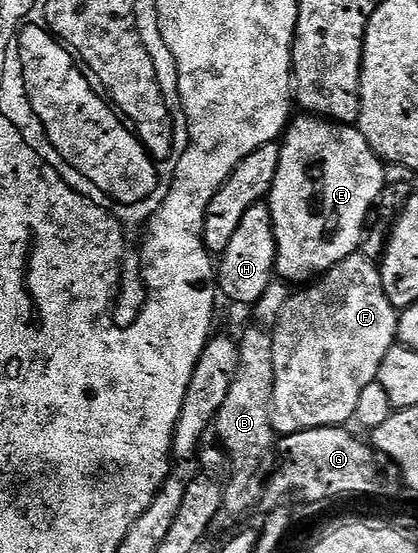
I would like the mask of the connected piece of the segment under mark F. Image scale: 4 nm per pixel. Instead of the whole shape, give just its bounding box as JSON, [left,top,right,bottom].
[271,252,398,435]

